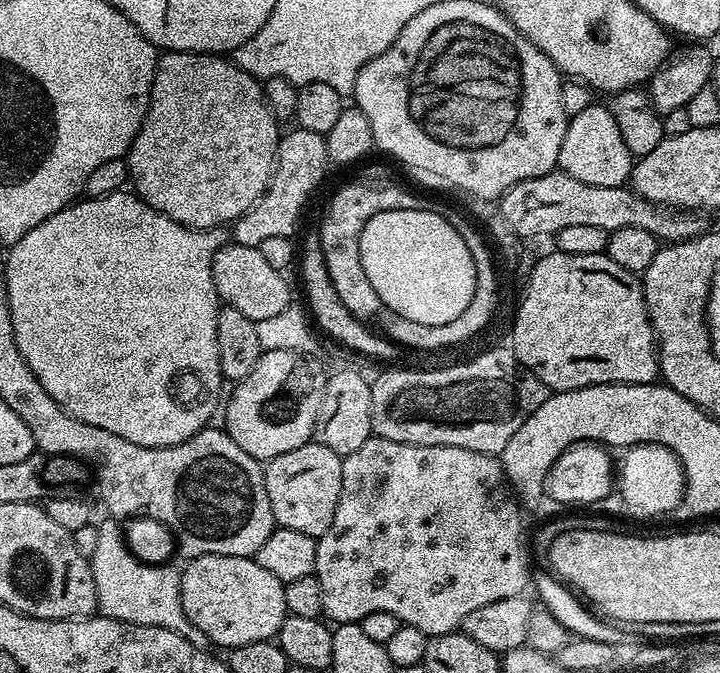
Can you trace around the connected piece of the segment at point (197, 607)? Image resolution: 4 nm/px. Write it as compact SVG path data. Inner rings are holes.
M206 553L204 557L194 557L183 565L180 573L180 597L182 598L182 610L186 618L206 638L212 640L218 649L231 650L238 646L246 646L246 642L262 642L272 640L279 633L284 617L288 615L286 610L286 594L284 583L270 570L262 570L253 557L226 557L218 553Z

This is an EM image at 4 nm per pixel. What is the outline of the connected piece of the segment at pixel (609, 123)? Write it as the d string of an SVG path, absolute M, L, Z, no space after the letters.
M593 102L568 121L568 129L558 152L559 171L576 178L588 186L625 187L629 183L634 157L622 140L618 122L608 106Z

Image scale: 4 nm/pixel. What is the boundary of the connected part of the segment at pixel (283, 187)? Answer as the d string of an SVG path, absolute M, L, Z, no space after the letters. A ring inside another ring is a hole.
M299 126L292 131L285 131L280 137L280 145L276 151L276 171L272 173L272 180L253 208L243 212L231 225L231 239L242 246L259 248L262 242L266 242L266 238L295 237L296 227L300 224L300 215L303 214L304 207L307 206L308 199L312 196L312 191L323 182L324 171L327 168L330 168L327 142L321 133Z

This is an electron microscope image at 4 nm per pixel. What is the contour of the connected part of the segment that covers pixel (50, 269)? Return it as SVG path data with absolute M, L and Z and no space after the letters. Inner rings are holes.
M128 190L84 198L79 202L69 204L58 214L46 218L46 222L34 226L34 230L30 230L18 243L11 245L7 249L8 265L2 268L2 275L7 282L7 298L16 345L22 358L30 366L30 370L34 370L38 382L42 382L46 394L54 398L54 402L66 414L73 415L79 421L100 426L128 442L150 448L178 446L190 439L192 435L209 427L214 414L214 406L218 402L218 394L224 382L221 366L218 363L218 330L212 330L214 334L210 330L202 330L202 318L194 318L196 312L192 308L194 306L192 294L190 296L186 294L188 288L184 288L184 276L176 272L178 266L176 262L172 262L170 258L172 254L168 254L166 244L164 248L160 244L160 239L208 240L208 236L188 236L188 230L180 232L180 228L172 228L172 224L168 224L168 221L170 221L169 216L155 212L149 204L144 203L139 196ZM156 232L176 232L176 236L157 238ZM76 312L88 312L88 316L84 316L84 324L76 324Z

